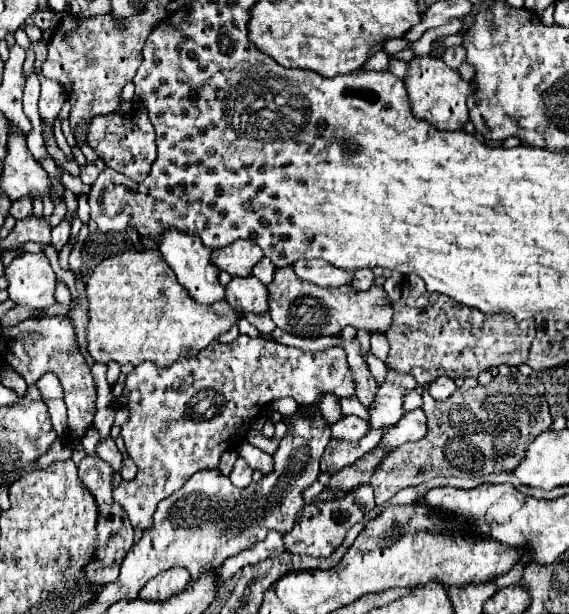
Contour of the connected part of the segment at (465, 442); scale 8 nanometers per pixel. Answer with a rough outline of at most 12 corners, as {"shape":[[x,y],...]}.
{"shape":[[537,375],[447,401],[371,475],[377,505],[433,477],[509,473],[553,417]]}

